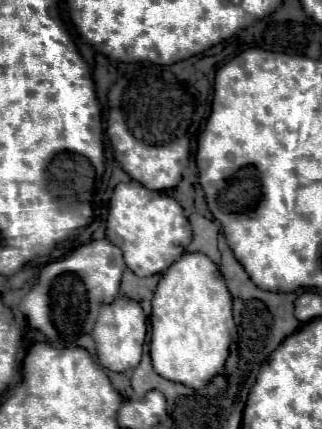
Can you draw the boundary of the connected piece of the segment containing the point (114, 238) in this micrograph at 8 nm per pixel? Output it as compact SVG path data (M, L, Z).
M137 181L119 183L111 195L107 217L107 239L123 251L127 267L137 277L147 277L165 271L177 261L191 241L191 227L181 205L163 193L151 193Z

